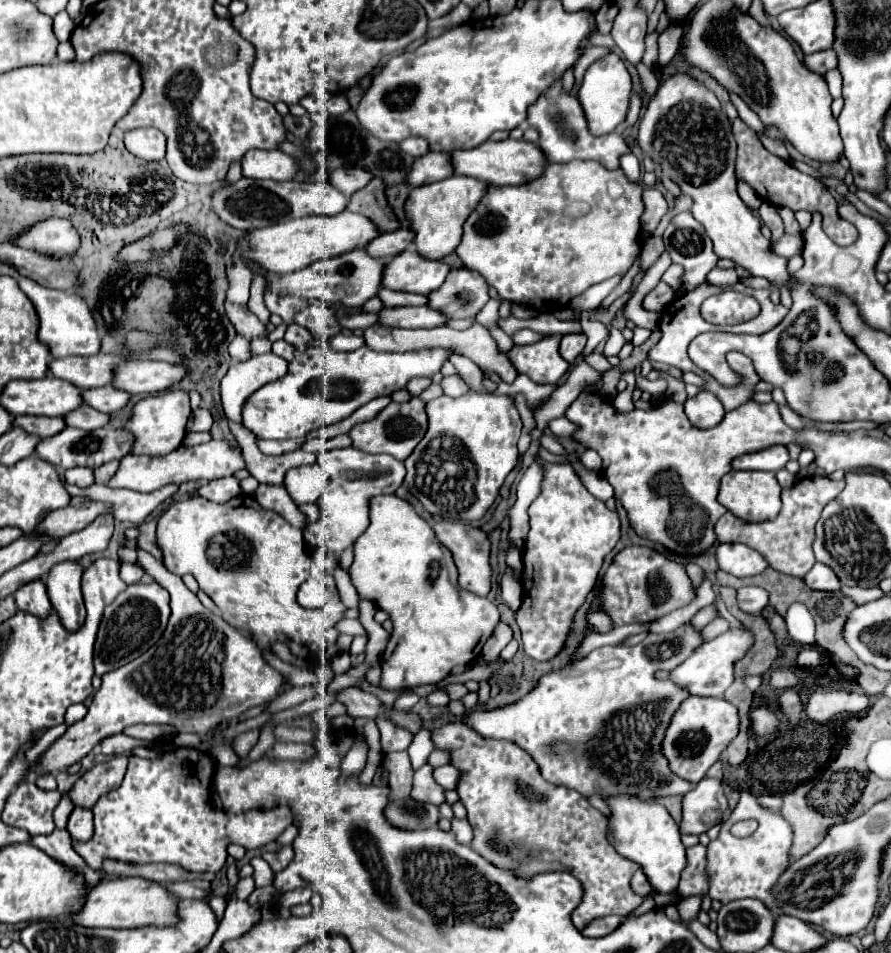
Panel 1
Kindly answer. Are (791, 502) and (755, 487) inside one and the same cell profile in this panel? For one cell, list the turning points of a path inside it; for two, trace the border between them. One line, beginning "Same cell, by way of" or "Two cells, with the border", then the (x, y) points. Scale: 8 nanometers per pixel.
Two cells, with the border (727, 511), (735, 513), (737, 516), (740, 516), (740, 519), (748, 521), (748, 523), (773, 519), (782, 508), (781, 492), (783, 488)

